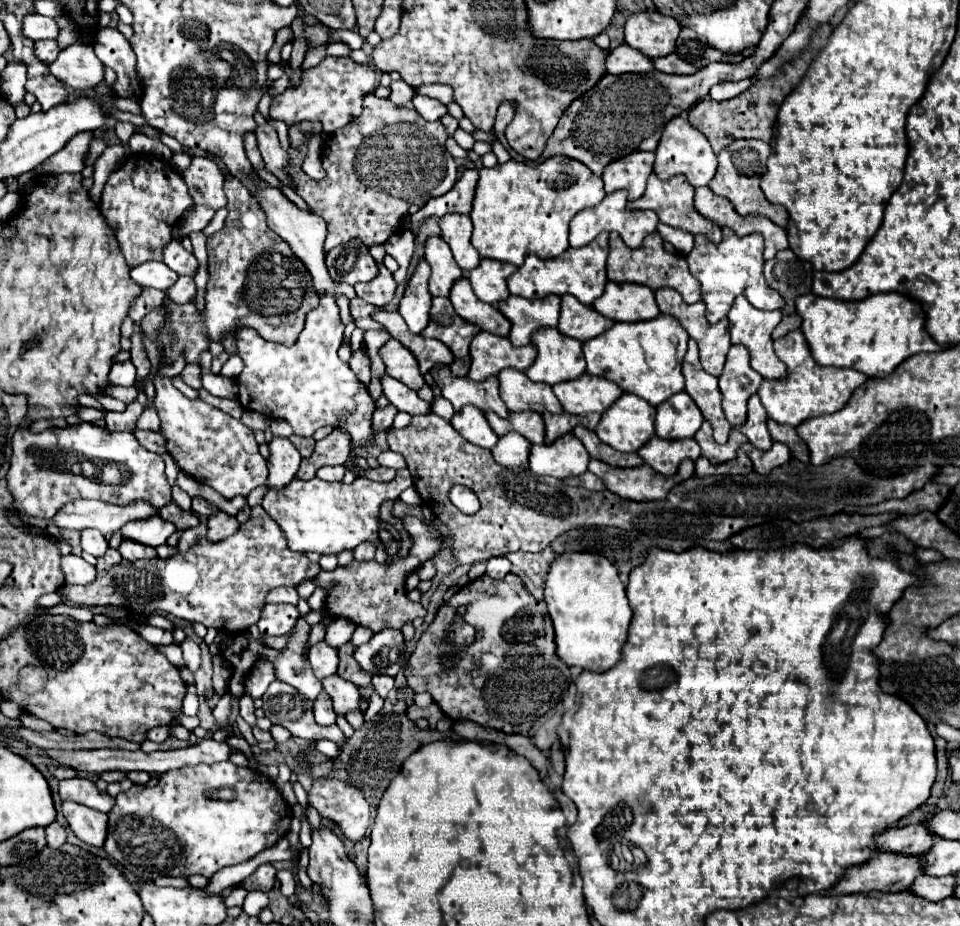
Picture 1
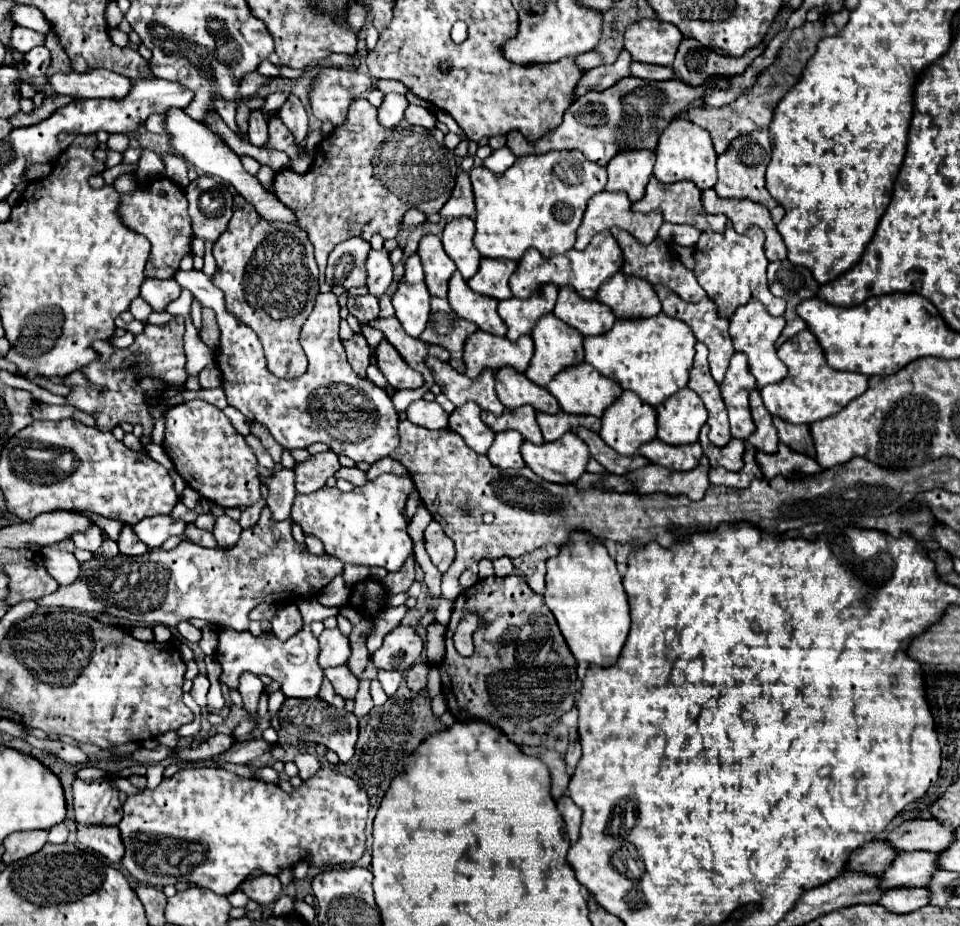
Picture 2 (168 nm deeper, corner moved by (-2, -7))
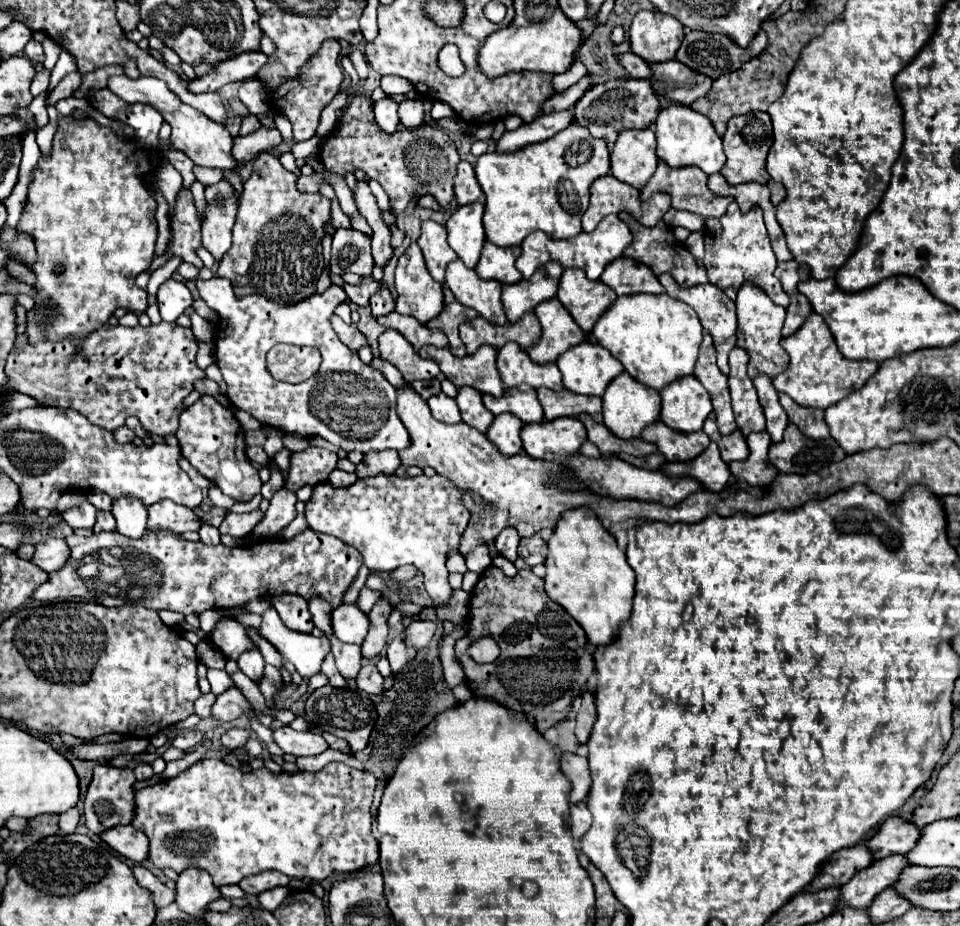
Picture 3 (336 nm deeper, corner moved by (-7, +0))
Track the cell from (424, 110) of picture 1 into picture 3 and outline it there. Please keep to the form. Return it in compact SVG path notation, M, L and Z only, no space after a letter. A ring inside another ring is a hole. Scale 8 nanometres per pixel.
M403 100L399 104L399 122L405 128L417 128L419 124L423 124L423 104L419 100Z

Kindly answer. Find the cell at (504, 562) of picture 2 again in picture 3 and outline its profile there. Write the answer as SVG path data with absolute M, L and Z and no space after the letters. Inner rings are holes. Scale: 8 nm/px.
M509 526L509 528L505 528L497 538L495 538L495 546L497 546L497 550L505 556L505 558L509 558L509 560L517 560L517 546L519 546L519 534L517 534L517 530L513 528L513 526Z

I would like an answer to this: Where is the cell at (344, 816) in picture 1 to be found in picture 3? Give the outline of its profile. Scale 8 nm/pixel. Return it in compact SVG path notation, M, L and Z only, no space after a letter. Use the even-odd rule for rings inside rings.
M213 758L213 760L201 760L201 762L193 764L189 770L181 772L179 776L175 776L171 780L163 780L155 786L147 786L143 790L137 790L137 814L135 814L133 826L149 838L149 842L151 842L149 860L157 868L173 868L175 872L183 872L185 868L191 868L191 866L203 868L211 874L215 886L239 884L239 880L243 880L245 876L261 874L265 870L279 870L279 872L287 874L289 878L305 878L307 876L313 882L321 882L321 880L329 878L333 872L349 874L349 872L357 872L357 870L363 870L363 868L379 862L379 844L371 832L371 802L373 802L375 786L377 786L377 780L371 772L359 772L355 768L349 768L343 762L331 762L319 772L293 772L293 774L279 772L279 774L275 774L267 768L241 772L241 770L225 764L223 760Z

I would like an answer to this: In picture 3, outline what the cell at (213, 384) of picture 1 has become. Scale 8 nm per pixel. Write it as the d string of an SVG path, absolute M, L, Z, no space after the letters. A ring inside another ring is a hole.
M203 379L201 382L195 382L195 390L199 390L201 394L211 394L211 396L219 396L219 385L210 379Z

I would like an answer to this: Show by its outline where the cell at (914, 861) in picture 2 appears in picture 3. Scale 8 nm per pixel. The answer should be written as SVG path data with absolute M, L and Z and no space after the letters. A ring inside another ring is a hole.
M897 854L881 858L869 868L857 872L847 884L841 886L841 904L837 904L837 910L847 906L867 908L879 892L883 892L897 880L897 872L901 872L905 866L909 866L909 862L905 860L905 856Z

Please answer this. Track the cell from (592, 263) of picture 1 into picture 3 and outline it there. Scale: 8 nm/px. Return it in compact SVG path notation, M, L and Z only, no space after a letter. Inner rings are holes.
M609 214L589 234L581 232L581 234L577 234L573 238L565 238L565 240L557 240L557 238L545 236L545 232L529 234L521 242L523 254L517 260L517 268L521 270L523 278L529 278L539 266L543 266L549 260L555 260L563 268L581 268L581 270L585 270L589 280L599 280L599 276L605 270L605 266L609 262L613 262L617 256L623 256L623 250L629 246L629 242L631 242L631 232L629 232L627 224L623 220L619 220L617 214Z

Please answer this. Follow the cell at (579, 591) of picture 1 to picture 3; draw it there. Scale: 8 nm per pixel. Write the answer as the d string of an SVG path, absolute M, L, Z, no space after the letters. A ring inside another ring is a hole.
M591 508L563 512L547 546L547 596L561 604L583 626L591 644L611 644L619 634L619 624L629 618L635 594L635 572L627 564L625 552L619 550L615 538L605 530Z

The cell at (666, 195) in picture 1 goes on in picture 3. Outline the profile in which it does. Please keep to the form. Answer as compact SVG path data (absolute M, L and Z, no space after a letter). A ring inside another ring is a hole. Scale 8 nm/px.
M659 160L655 174L651 176L651 180L645 184L645 188L641 190L641 198L649 200L649 196L653 192L667 192L671 196L671 202L675 208L679 210L689 210L693 214L699 214L703 218L717 218L723 216L727 211L729 202L733 202L731 196L715 196L709 188L707 188L707 174L701 172L701 168L697 166L685 166L685 168L667 168L667 164L663 160Z

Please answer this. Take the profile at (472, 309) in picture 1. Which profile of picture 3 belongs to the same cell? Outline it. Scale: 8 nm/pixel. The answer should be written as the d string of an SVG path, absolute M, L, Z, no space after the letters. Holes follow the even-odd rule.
M461 260L447 264L445 286L449 286L455 298L467 306L475 308L483 318L493 324L503 326L507 322L503 304L501 304L501 284L497 280L481 280L475 270L465 268Z

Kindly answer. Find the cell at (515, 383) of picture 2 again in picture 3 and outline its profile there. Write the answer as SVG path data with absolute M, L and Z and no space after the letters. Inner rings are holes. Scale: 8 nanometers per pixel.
M505 344L497 356L497 368L501 372L501 380L507 388L529 384L533 388L551 388L561 390L561 372L557 364L533 364L527 352L521 352L517 344Z

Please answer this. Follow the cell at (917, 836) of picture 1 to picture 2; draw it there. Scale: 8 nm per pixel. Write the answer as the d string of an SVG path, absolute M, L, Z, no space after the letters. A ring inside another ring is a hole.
M868 841L850 855L846 869L868 875L882 875L892 865L896 855L898 851L888 841Z

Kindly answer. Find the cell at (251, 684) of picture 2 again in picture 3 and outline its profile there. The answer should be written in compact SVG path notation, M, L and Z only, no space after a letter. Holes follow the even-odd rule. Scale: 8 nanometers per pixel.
M253 648L253 652L243 652L237 660L239 668L243 674L247 674L253 682L259 682L261 676L263 676L263 666L265 666L265 660L259 652L259 648Z

